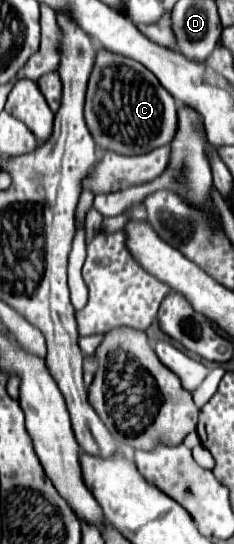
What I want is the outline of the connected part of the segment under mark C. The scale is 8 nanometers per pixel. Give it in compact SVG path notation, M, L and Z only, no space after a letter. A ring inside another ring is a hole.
M97 49L85 99L85 123L103 151L149 153L157 145L169 145L173 133L177 133L177 105L157 77L141 63Z

